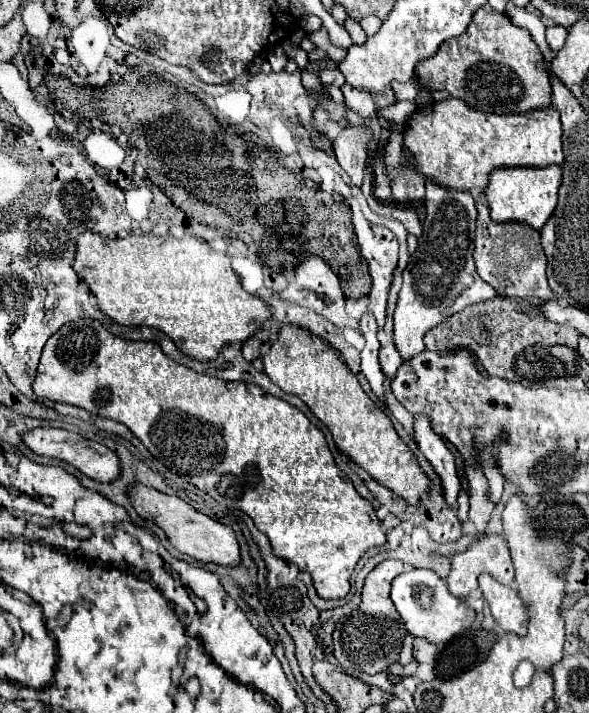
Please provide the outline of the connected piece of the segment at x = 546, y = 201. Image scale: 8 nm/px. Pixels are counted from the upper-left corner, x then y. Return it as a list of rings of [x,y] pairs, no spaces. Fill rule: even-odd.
[[[560,165],[548,167],[496,167],[490,171],[488,185],[484,189],[490,217],[494,221],[522,221],[534,229],[542,229],[550,219],[558,203],[558,187],[562,183]]]

